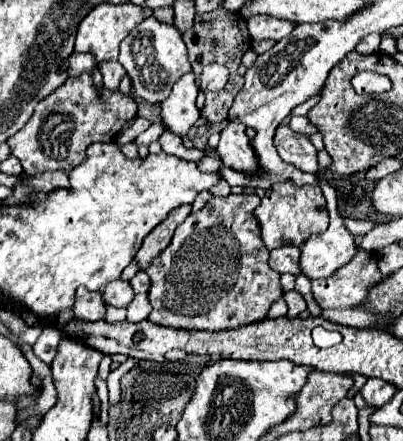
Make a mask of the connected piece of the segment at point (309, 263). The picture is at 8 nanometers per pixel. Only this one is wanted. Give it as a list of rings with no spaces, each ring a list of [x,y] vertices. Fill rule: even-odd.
[[[319,170],[316,175],[319,179],[319,186],[326,198],[326,207],[330,221],[326,232],[316,234],[314,238],[310,238],[310,240],[302,246],[300,266],[302,266],[302,274],[306,274],[310,280],[314,280],[314,278],[330,278],[330,276],[332,276],[340,266],[344,266],[346,262],[350,262],[350,258],[352,258],[354,252],[358,250],[358,242],[356,242],[356,238],[346,230],[346,226],[344,226],[344,222],[342,222],[342,216],[338,214],[336,191],[325,179],[324,171]]]

